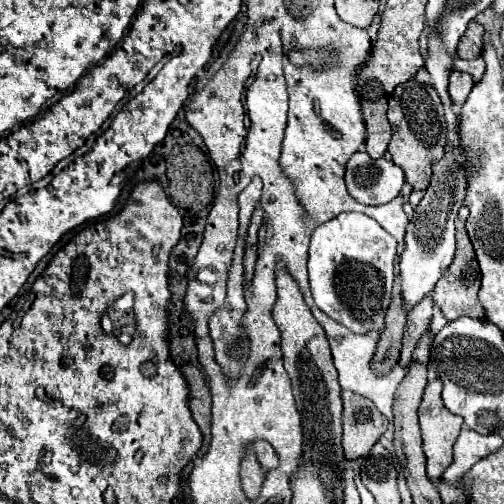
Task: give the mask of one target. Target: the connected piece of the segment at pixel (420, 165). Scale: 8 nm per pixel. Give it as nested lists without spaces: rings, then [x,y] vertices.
[[[414,78],[400,84],[390,96],[388,120],[392,124],[392,140],[388,144],[388,152],[392,160],[404,170],[406,180],[414,186],[414,190],[426,190],[432,176],[432,164],[442,158],[444,150],[444,122],[442,122],[442,102],[432,86],[420,84]]]

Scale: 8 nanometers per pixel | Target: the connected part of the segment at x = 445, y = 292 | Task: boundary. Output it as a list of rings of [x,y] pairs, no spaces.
[[[462,206],[460,212],[458,212],[458,218],[456,218],[456,242],[458,242],[458,248],[456,248],[454,260],[448,266],[448,270],[444,272],[444,276],[440,278],[440,282],[436,284],[436,290],[434,290],[434,302],[442,308],[442,314],[448,320],[456,320],[456,318],[462,318],[462,316],[484,318],[484,308],[480,308],[480,302],[478,302],[480,270],[478,270],[478,262],[476,262],[476,256],[474,256],[472,242],[470,242],[470,238],[466,234],[466,226],[464,226],[466,218],[468,218],[468,208]]]

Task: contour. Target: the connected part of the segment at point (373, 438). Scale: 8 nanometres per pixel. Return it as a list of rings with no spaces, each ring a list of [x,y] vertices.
[[[346,390],[342,392],[342,400],[344,400],[342,414],[344,456],[348,460],[368,456],[372,446],[386,432],[388,420],[380,410],[376,410],[374,402],[370,402],[360,394]]]

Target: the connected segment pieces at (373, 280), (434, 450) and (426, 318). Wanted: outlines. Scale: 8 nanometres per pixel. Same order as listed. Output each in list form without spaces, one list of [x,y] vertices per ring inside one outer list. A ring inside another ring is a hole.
[[[344,212],[312,232],[308,274],[316,306],[334,322],[356,334],[382,332],[392,298],[396,240],[376,220],[360,212]]]
[[[436,376],[436,380],[430,380],[426,390],[424,390],[424,398],[422,398],[422,404],[420,404],[420,410],[418,410],[418,416],[420,416],[420,430],[422,430],[422,444],[424,444],[424,454],[428,458],[428,478],[440,478],[442,472],[450,466],[452,462],[452,446],[460,434],[460,428],[462,428],[462,420],[460,416],[452,414],[444,402],[442,402],[442,382],[440,378]]]
[[[426,296],[420,304],[416,304],[406,318],[406,328],[404,328],[404,340],[402,340],[402,352],[400,352],[400,364],[408,366],[412,360],[412,352],[416,348],[416,342],[428,330],[432,320],[432,298]]]

